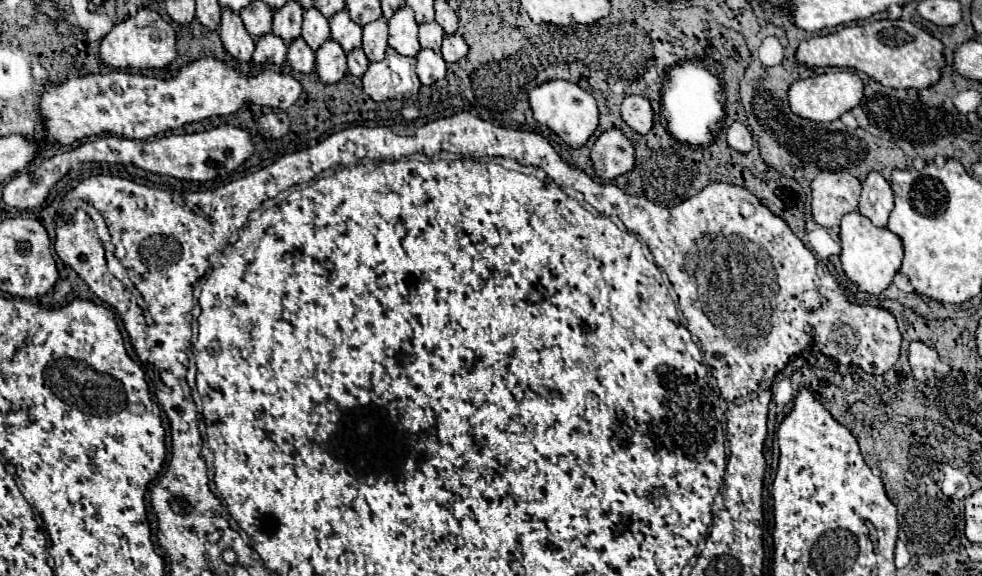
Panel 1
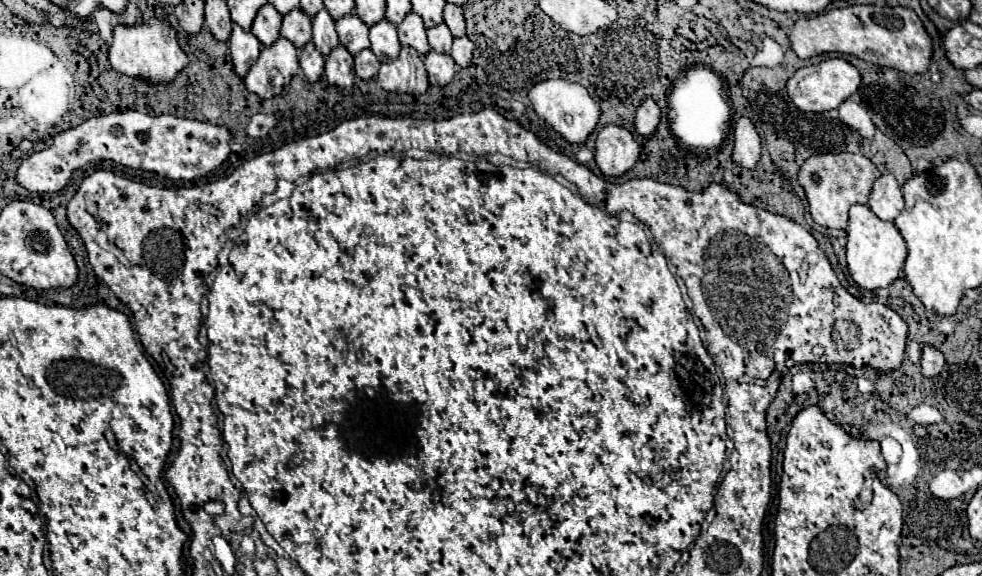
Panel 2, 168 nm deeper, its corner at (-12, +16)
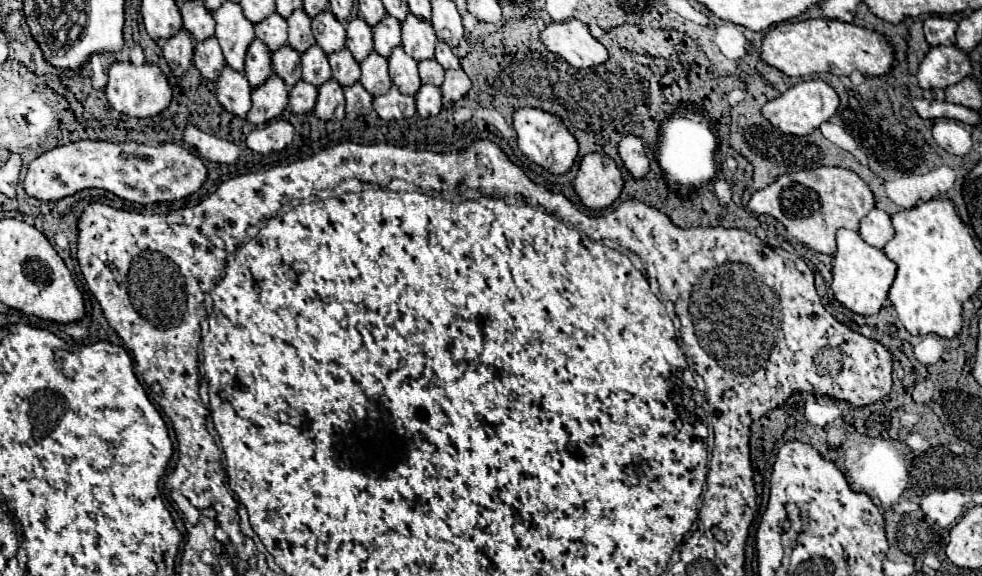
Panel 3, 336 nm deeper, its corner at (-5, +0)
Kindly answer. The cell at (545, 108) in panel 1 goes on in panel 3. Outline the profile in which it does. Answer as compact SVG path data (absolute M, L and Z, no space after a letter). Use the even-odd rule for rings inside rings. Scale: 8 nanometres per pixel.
M520 108L514 112L512 126L516 130L518 148L528 160L542 166L550 174L566 174L572 168L578 154L578 142L574 136L570 136L568 128L562 124L562 120L558 120L558 116L534 108Z

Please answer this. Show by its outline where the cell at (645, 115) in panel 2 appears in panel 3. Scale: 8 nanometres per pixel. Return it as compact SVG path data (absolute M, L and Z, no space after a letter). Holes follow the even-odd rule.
M624 136L618 144L618 154L624 168L632 178L644 178L648 172L648 158L644 154L644 144L636 136Z

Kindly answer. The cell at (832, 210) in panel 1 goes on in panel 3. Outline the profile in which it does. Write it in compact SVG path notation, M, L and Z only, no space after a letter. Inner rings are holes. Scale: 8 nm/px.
M824 166L780 176L770 186L754 192L748 202L750 212L764 214L782 222L786 232L798 242L830 256L836 252L836 232L840 228L858 230L860 218L864 218L872 208L874 196L868 184L858 174L844 168Z

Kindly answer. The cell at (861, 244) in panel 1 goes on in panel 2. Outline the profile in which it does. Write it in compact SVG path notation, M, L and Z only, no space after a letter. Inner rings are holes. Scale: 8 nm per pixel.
M855 204L849 210L849 228L847 228L847 268L853 280L865 288L885 288L893 284L903 270L907 258L907 244L893 222L881 220L867 204Z

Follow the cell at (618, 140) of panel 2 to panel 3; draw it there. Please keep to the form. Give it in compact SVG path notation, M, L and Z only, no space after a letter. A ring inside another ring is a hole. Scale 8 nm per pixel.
M586 154L574 178L574 192L588 210L608 208L622 192L624 180L616 162L602 154Z

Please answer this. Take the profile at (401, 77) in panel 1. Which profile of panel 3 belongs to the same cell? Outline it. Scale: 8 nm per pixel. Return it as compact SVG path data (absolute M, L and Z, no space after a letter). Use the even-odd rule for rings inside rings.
M392 86L388 94L374 98L374 110L386 122L402 120L402 118L412 118L416 114L416 102L414 96L402 96L398 88Z

